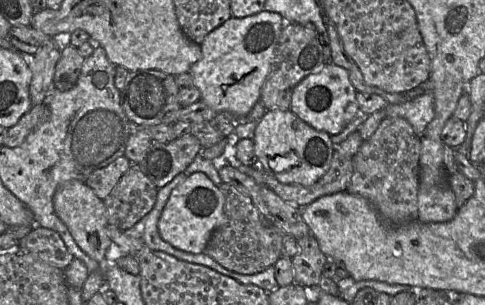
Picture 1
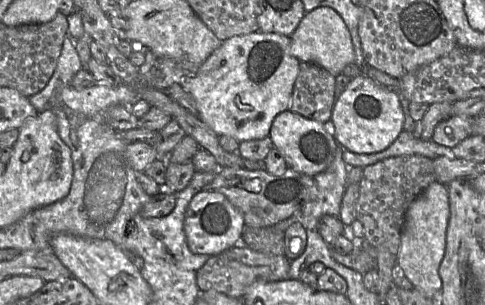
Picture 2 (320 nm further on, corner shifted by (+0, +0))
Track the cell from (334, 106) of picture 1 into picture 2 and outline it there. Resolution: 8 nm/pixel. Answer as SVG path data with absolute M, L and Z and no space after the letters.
M365 74L349 82L335 100L331 116L337 143L357 154L373 154L387 149L404 129L404 120L398 93Z

